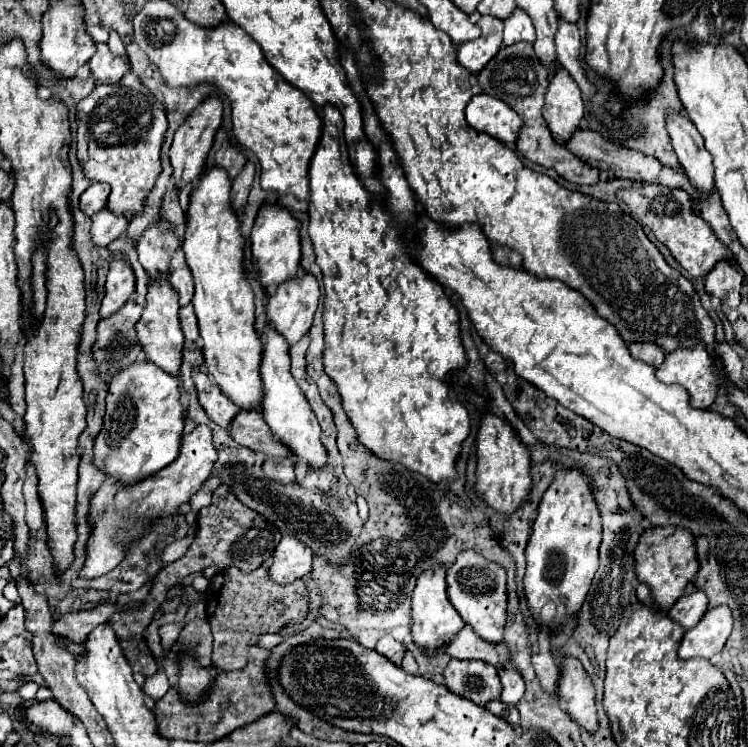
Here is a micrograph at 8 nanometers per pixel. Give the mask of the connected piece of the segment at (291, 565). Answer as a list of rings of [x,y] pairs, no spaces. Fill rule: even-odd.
[[[282,537],[272,563],[268,565],[268,579],[278,585],[290,585],[312,569],[312,551],[294,537]]]

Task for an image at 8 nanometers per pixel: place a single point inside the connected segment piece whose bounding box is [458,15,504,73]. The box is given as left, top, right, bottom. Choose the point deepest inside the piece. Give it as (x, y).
(473, 55)

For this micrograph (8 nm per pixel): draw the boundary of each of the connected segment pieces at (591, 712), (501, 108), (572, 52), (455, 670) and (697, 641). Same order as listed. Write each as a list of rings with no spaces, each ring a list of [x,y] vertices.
[[[568,657],[564,661],[564,671],[560,675],[560,697],[566,701],[566,713],[578,721],[584,729],[596,731],[596,707],[594,707],[594,687],[588,673],[582,669],[580,661]]]
[[[474,95],[466,107],[466,121],[472,129],[512,145],[520,133],[520,117],[500,99],[490,95]]]
[[[560,19],[558,31],[556,31],[556,55],[558,55],[558,61],[564,65],[564,69],[568,69],[568,73],[578,83],[582,91],[582,99],[588,103],[596,87],[588,83],[584,69],[580,65],[580,57],[578,57],[580,55],[580,33],[574,23],[566,23]]]
[[[450,659],[444,677],[446,677],[446,687],[452,693],[466,697],[478,705],[498,699],[502,693],[502,683],[496,667],[486,665],[484,661]]]
[[[726,605],[708,609],[700,619],[700,623],[690,631],[686,631],[686,635],[682,637],[678,657],[712,659],[716,653],[722,651],[730,631],[732,631],[732,613]]]

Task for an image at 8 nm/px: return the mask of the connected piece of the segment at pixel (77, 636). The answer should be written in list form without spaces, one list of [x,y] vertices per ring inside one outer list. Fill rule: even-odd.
[[[96,607],[92,611],[76,611],[60,615],[58,619],[54,619],[54,629],[56,633],[70,637],[74,643],[80,643],[102,621],[106,621],[106,615],[100,613],[100,607]]]

